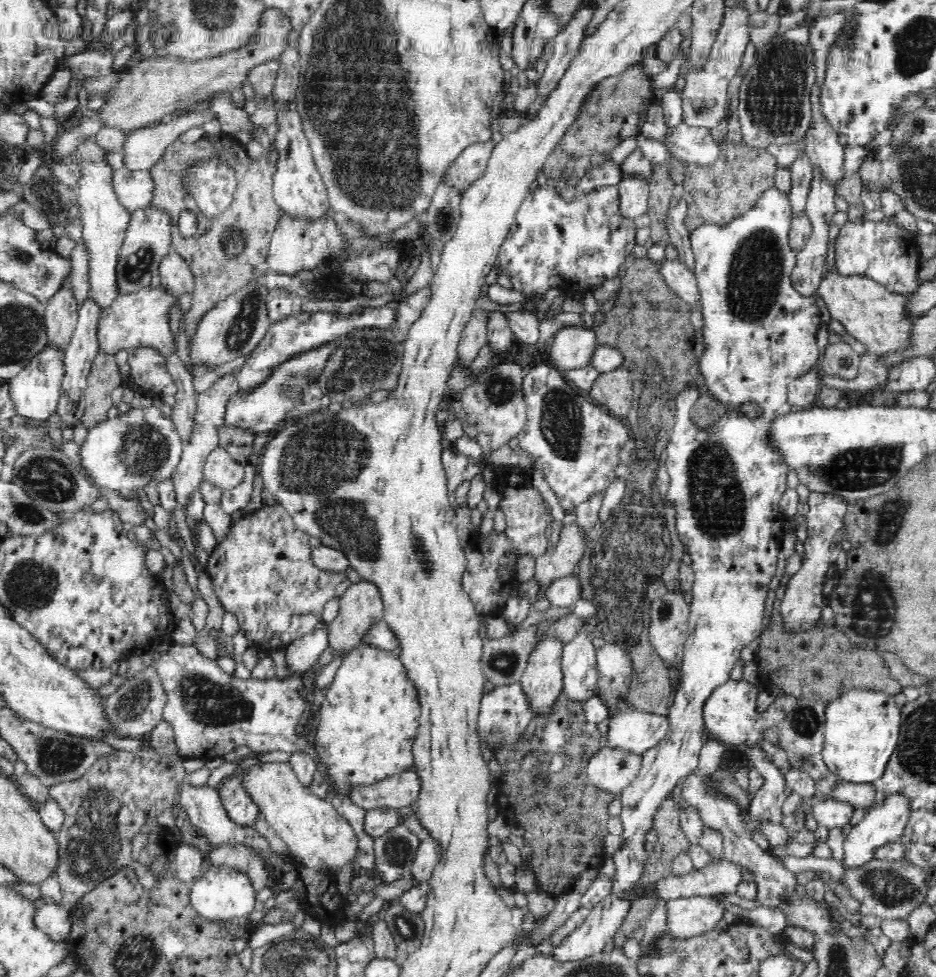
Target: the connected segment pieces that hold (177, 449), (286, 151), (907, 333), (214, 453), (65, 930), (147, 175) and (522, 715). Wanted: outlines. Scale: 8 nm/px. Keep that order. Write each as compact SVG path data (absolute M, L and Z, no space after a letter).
M142 406L142 409L131 409L121 412L118 418L106 419L98 422L92 430L88 431L87 438L80 446L80 466L84 474L94 482L98 488L108 488L108 490L144 490L150 482L158 479L159 483L172 478L178 462L183 453L182 435L177 432L177 428L172 418L166 418L166 414L156 407Z
M280 106L277 110L277 125L278 133L274 136L272 144L278 155L273 174L273 193L276 203L281 211L286 211L290 215L300 215L300 217L310 217L310 219L326 215L329 208L328 191L322 173L318 172L308 137L304 132L302 115Z
M826 270L817 293L826 303L832 318L839 320L856 340L868 351L882 358L891 353L906 353L915 346L914 317L908 309L910 295L890 292L886 287L862 276L842 276L836 270Z
M220 444L210 451L203 466L203 481L222 489L231 490L242 482L245 469L238 466L231 454Z
M38 905L33 923L55 941L68 942L71 931L69 912L62 905Z
M122 167L114 170L114 187L122 205L133 213L136 209L150 207L156 194L156 181L152 168L132 170Z
M520 681L509 685L495 687L491 692L482 696L482 706L480 706L480 718L478 718L478 735L480 742L493 751L498 744L511 745L519 740L519 736L528 726L534 716L530 697L526 695L524 687Z

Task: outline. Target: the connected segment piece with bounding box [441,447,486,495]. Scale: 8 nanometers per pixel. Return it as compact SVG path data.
M445 447L441 454L441 463L445 472L448 495L454 494L460 484L472 480L471 478L482 472L482 468L486 468L482 462L470 459L462 453L452 452Z

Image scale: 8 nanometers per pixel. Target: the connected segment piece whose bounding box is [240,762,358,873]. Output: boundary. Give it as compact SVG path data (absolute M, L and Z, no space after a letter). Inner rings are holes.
M266 762L247 769L240 778L254 797L259 812L268 825L291 850L292 857L308 868L336 871L355 862L358 856L358 836L350 822L326 798L312 794L294 774L289 763Z

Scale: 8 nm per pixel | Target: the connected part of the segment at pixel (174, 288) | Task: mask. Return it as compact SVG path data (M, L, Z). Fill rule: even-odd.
M174 250L162 260L159 274L161 284L168 292L178 297L194 294L194 271Z

